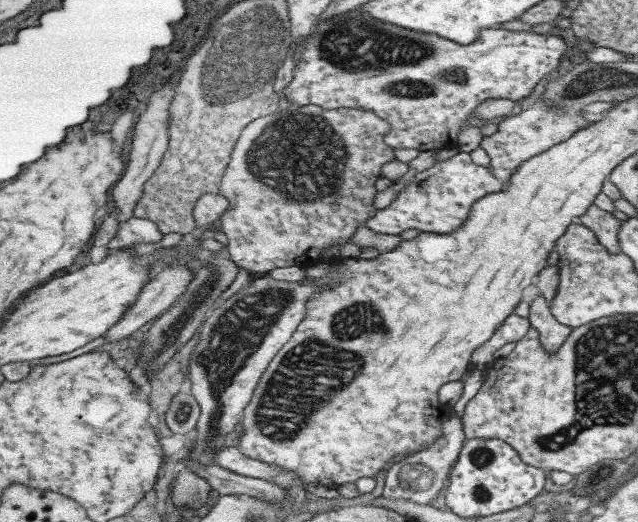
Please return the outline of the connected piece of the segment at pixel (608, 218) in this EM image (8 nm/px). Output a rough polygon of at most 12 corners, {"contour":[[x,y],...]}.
{"contour":[[594,204],[576,219],[610,255],[620,252],[621,221]]}

